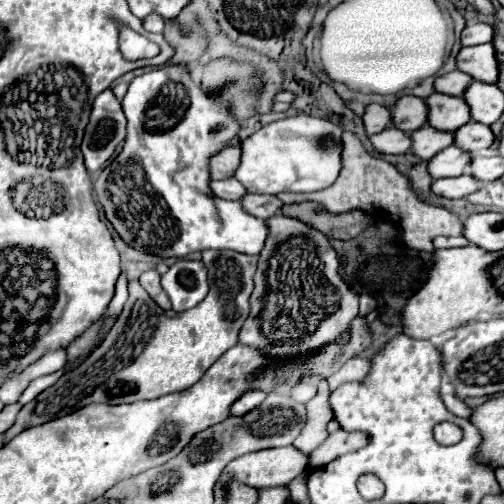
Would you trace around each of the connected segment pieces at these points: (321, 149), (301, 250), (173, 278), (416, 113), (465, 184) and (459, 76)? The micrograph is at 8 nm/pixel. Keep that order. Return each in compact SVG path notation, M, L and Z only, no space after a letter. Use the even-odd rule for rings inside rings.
M306 114L276 120L242 140L242 164L236 170L236 180L252 194L324 190L342 170L342 132L340 124Z
M278 214L268 220L270 236L266 240L264 250L260 252L260 264L254 276L256 290L252 292L252 310L244 328L240 330L240 342L252 344L268 356L274 358L288 358L288 356L302 356L308 348L318 348L324 340L334 340L336 336L344 336L348 324L358 314L358 292L350 290L348 284L338 274L338 254L330 244L330 238L320 230L312 228L310 224Z
M180 258L162 276L162 288L172 302L172 310L190 310L208 294L206 266L202 264L202 260Z
M402 96L392 108L394 126L404 132L414 132L428 124L428 104L418 96Z
M464 174L458 178L438 178L438 180L434 180L432 190L434 190L434 194L444 196L444 198L464 198L468 194L478 192L480 182L470 174Z
M454 70L450 74L436 78L436 92L444 92L444 94L450 94L450 96L462 96L472 82L474 82L472 76L468 76L466 72Z

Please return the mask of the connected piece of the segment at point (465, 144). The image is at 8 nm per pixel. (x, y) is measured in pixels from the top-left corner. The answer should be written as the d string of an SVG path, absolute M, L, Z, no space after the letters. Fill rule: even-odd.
M470 122L468 126L458 128L454 136L456 136L456 146L464 148L466 152L478 152L482 148L492 146L494 142L494 134L490 126L480 124L480 122Z

